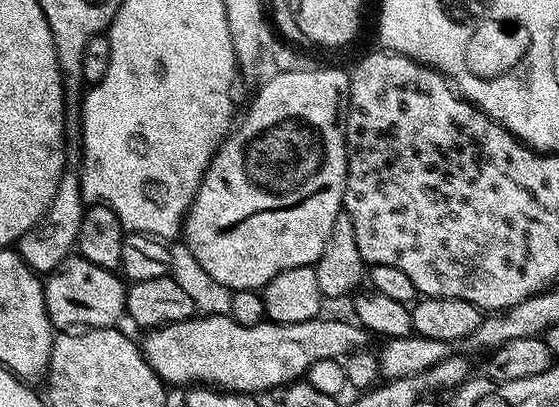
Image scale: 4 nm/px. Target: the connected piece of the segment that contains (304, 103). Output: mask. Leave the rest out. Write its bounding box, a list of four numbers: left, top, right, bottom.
[184,66,350,291]

